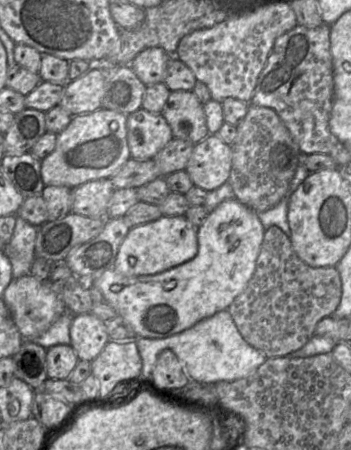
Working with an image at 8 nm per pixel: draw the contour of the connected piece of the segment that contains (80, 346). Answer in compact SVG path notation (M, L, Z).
M85 313L73 316L70 341L79 360L92 362L110 341L110 337L104 321L92 313Z

